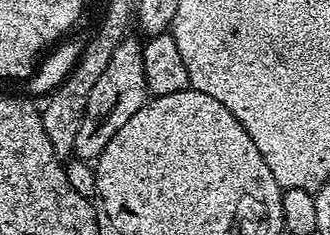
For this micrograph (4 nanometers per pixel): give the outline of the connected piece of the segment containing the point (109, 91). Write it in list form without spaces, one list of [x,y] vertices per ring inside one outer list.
[[[127,38],[112,50],[112,58],[104,69],[104,74],[96,81],[92,94],[88,94],[87,109],[84,110],[83,121],[80,122],[79,133],[76,134],[73,155],[87,162],[97,161],[99,154],[108,146],[112,134],[136,114],[147,102],[148,93],[144,82],[144,58],[142,57],[143,41]]]

